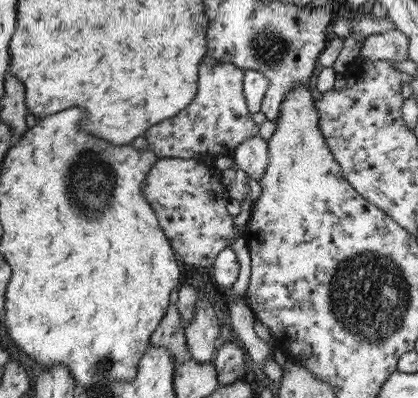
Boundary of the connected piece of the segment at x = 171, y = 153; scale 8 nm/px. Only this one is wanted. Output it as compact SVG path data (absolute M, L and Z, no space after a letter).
M205 54L198 66L195 97L183 111L144 132L147 150L157 159L188 160L205 152L229 157L241 140L257 136L259 126L251 120L243 98L242 75L243 71L234 64L216 61Z

